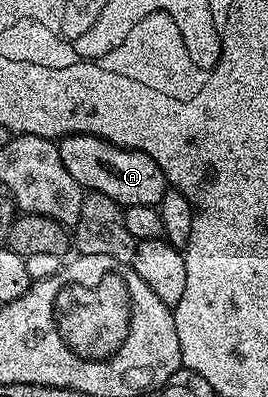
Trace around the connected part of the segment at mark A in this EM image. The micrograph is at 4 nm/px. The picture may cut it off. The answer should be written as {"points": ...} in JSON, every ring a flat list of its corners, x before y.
{"points":[[72,133,69,137,57,141,59,159,63,159,63,167,71,171,71,179,81,184,82,190,102,193,115,199,118,205,160,205,167,188,165,173,147,155,138,149,124,149,112,145,95,135]]}

